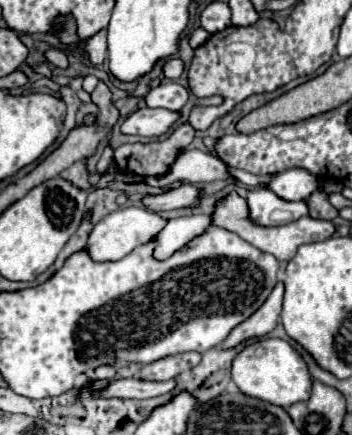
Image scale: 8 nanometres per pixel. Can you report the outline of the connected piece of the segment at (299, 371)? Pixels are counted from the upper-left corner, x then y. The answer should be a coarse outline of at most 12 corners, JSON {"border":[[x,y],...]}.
{"border":[[261,338],[233,360],[245,396],[283,408],[309,400],[307,364]]}

